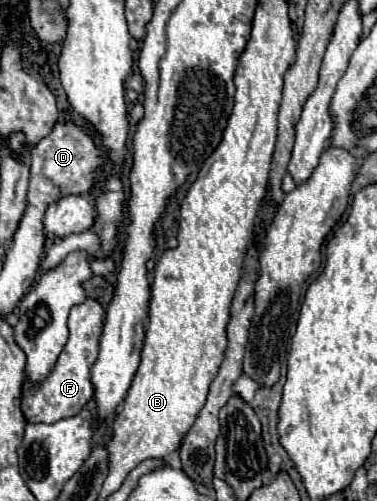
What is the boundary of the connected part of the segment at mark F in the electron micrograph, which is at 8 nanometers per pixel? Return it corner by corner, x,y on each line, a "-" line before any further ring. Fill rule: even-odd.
86,300
86,304
80,304
78,308
70,310
70,340
66,348
62,350
62,356
58,358
58,364
54,372
46,378
46,384
42,384
42,392
34,392
34,396
22,398
22,412
28,422
44,422
54,424
62,418
76,416
86,402
94,396
94,386
90,380
92,364
98,356
98,342
102,336
102,320
104,320
104,308
96,300

